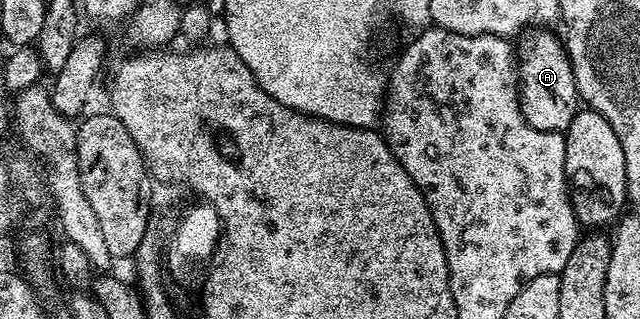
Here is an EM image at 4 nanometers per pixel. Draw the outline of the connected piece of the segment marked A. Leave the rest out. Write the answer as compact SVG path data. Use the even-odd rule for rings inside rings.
M536 28L519 39L521 40L520 46L518 42L520 111L524 113L524 119L534 128L566 132L582 99L576 87L574 68L572 61L568 59L568 51L563 41L557 35L555 38L552 32L548 28Z

